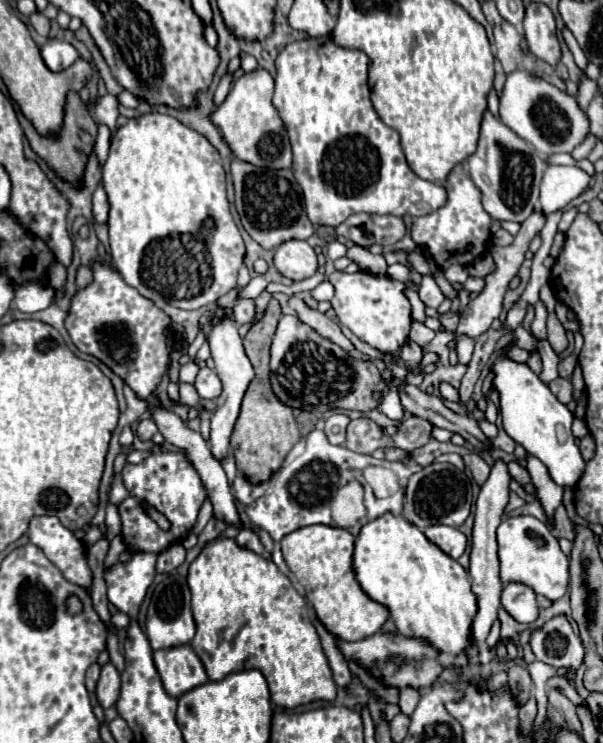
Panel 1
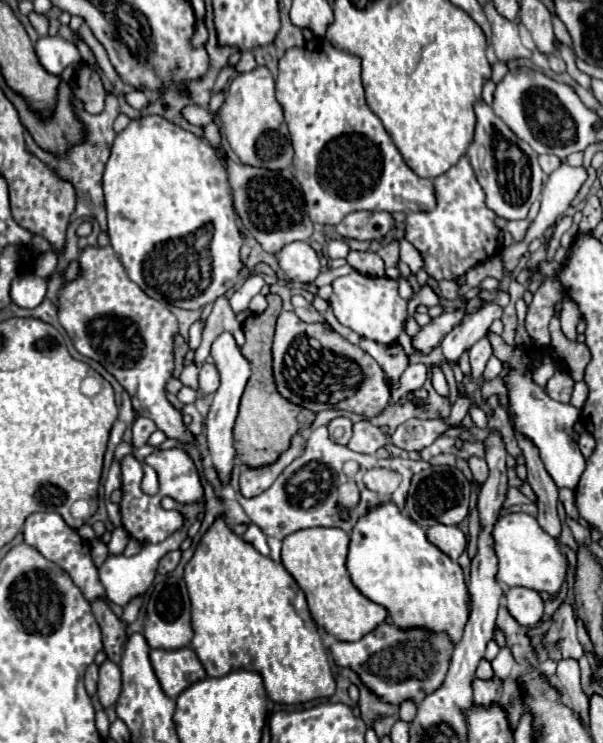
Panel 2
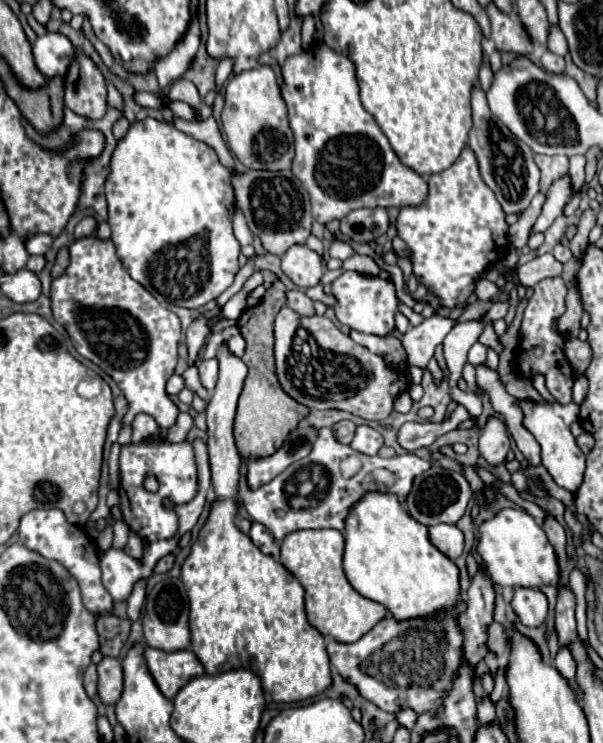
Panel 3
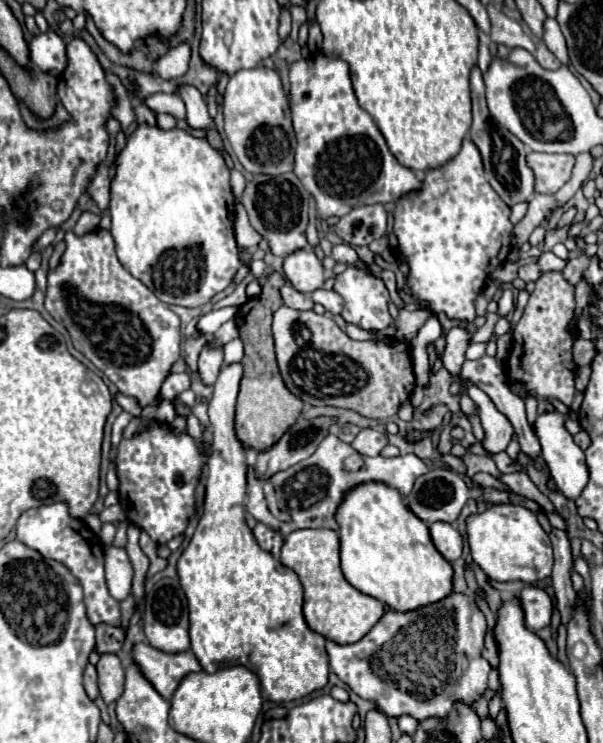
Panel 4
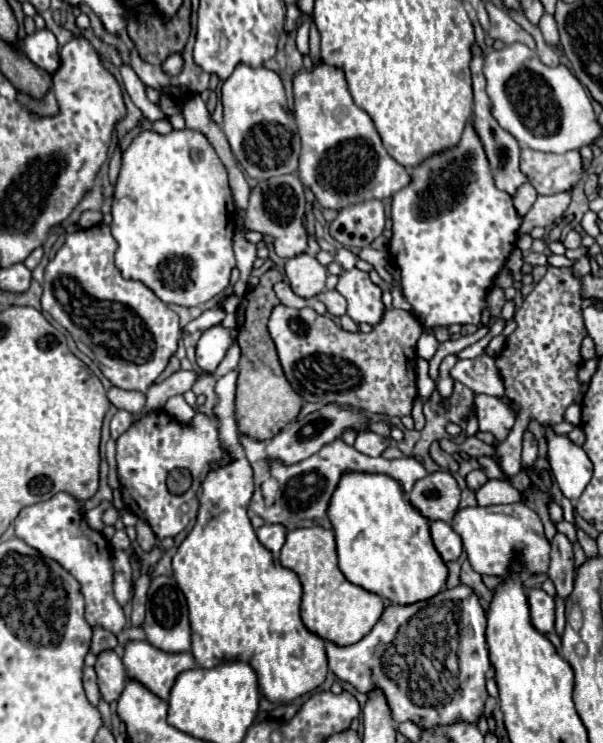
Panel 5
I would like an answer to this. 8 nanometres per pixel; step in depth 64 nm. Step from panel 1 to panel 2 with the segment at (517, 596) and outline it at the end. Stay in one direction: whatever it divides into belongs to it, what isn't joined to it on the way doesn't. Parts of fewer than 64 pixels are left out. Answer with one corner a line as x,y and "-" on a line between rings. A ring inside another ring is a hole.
510,588
506,594
508,612
522,626
536,626
544,616
544,602
536,590
530,588

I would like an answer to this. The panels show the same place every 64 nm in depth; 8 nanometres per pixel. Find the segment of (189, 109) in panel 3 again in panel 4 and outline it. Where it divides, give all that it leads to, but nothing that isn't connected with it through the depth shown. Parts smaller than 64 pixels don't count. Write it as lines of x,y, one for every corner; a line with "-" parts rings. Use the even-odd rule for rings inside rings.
152,94
152,96
148,96
148,98
144,100
144,104
146,104
150,110
158,112
158,114
168,112
168,114
172,114
176,120
186,118
186,106
184,106
184,102
180,100
180,96
176,96
176,94

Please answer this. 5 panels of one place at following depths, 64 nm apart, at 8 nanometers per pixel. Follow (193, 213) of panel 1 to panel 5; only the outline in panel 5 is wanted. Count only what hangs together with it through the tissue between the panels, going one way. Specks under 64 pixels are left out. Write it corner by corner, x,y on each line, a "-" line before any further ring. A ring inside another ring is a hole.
142,130
132,144
124,150
122,154
122,166
120,166
120,174
118,174
118,182
114,186
114,198
112,198
112,236
118,242
118,250
116,250
116,266
120,268
124,278
132,278
132,280
140,280
142,284
146,284
162,302
166,304
178,304
178,306
202,306
208,300
216,298
222,294
222,290
228,286
230,282
230,272
236,268
236,256
234,256
234,248
232,248
232,238
234,238
234,200
232,200
232,192
228,186
228,170
222,164
222,160
218,158
218,154
214,152
214,148
210,146
210,142
194,130
172,130
170,134
158,134
154,130

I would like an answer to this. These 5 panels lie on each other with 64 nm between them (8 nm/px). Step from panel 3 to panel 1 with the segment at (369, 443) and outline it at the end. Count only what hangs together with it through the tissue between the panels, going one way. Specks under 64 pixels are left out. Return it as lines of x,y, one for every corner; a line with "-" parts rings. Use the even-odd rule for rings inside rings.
358,418
348,424
346,448
358,454
372,454
376,448
386,448
384,438
390,438
390,436
386,436
376,422
368,418

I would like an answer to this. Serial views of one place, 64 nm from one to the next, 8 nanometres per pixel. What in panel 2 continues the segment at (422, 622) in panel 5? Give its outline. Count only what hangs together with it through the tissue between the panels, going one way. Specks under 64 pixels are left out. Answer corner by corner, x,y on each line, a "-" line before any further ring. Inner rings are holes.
384,622
376,630
366,634
362,640
336,640
328,650
338,666
350,666
354,672
358,672
360,680
382,700
400,704
404,698
420,702
426,694
434,692
442,684
448,672
452,642
446,634
434,634
422,628
400,630

